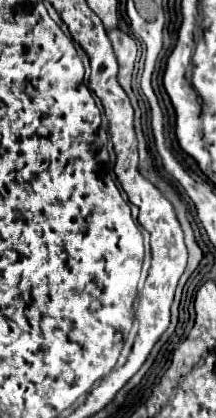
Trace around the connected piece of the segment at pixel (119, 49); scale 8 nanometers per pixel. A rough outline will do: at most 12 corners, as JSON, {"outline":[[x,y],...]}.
{"outline":[[121,30],[109,40],[119,62],[119,82],[131,82],[137,42]]}

